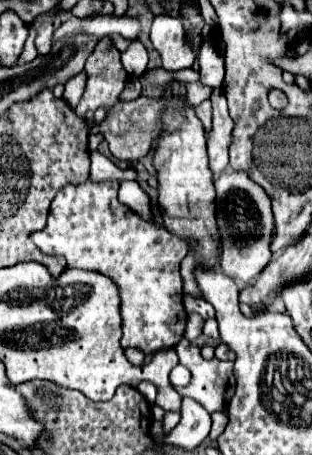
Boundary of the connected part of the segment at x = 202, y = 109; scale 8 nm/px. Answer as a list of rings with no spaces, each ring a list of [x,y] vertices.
[[[210,101],[200,103],[194,111],[196,111],[198,119],[204,123],[204,129],[206,129],[206,131],[210,131],[210,127],[212,127],[212,107],[210,107]]]

